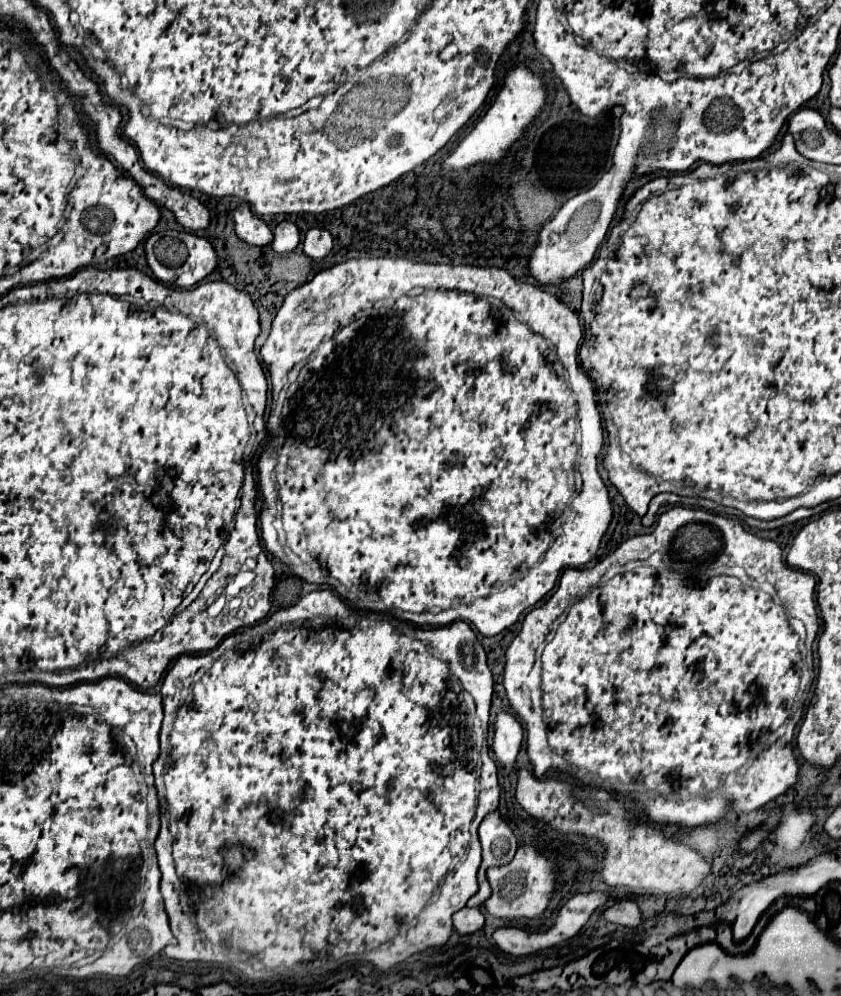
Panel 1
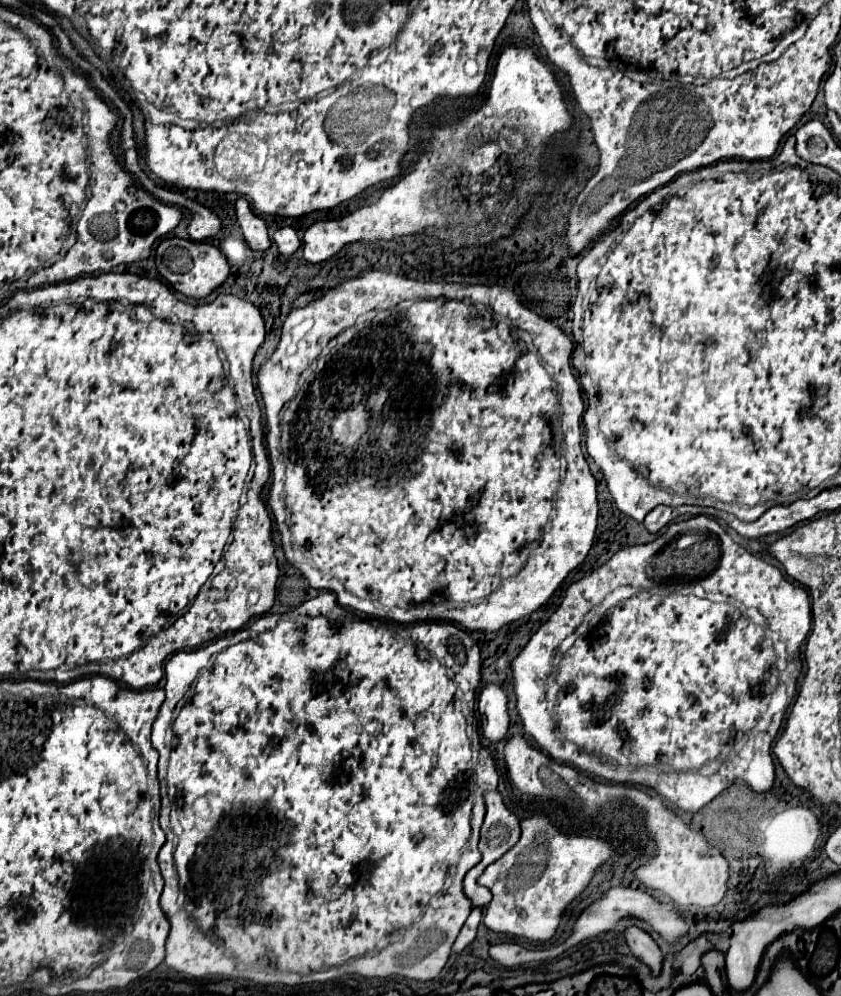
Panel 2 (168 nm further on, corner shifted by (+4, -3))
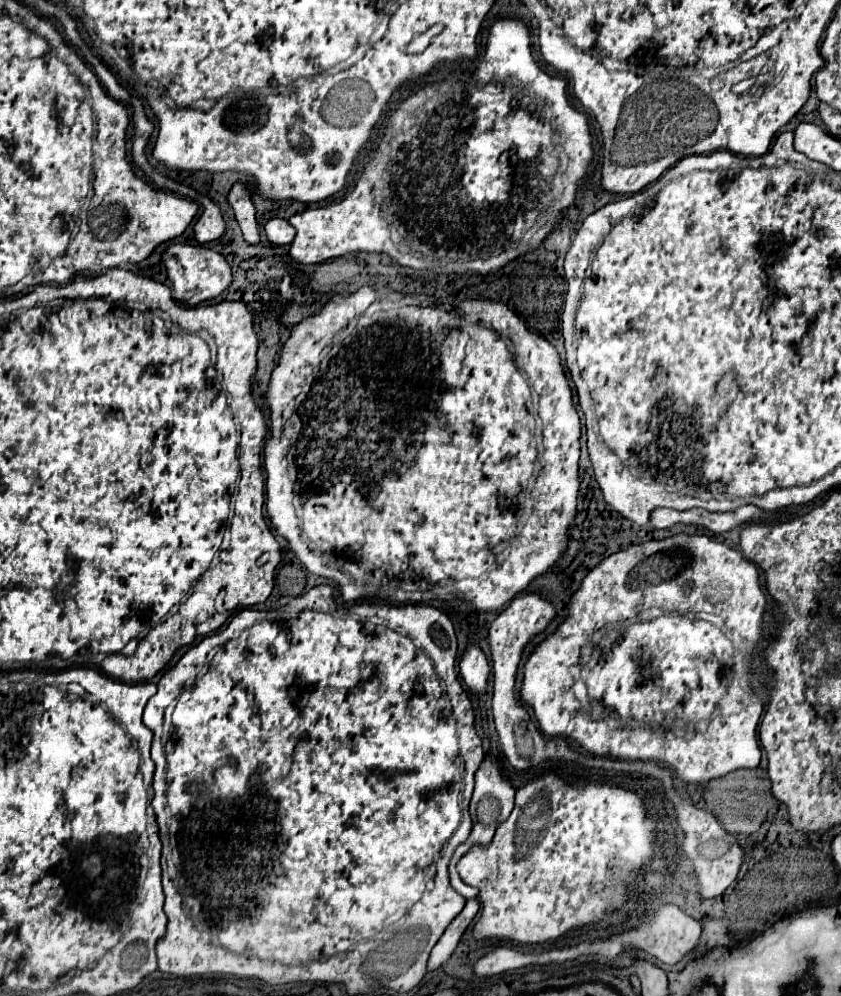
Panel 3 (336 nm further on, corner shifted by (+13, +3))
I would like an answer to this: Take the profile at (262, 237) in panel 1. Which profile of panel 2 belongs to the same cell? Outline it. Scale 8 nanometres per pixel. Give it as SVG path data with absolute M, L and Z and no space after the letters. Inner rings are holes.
M237 199L235 203L235 213L237 213L237 223L243 231L243 237L245 237L245 243L251 247L251 249L269 249L271 240L267 237L267 225L263 219L255 217L255 213L251 211L247 199Z

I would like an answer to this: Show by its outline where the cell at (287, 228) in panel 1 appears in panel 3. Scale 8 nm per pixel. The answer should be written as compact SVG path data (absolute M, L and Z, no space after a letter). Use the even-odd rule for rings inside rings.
M280 217L266 221L264 231L266 231L268 241L274 243L274 245L288 245L288 243L292 243L292 239L296 235L294 227L286 219L280 219Z

